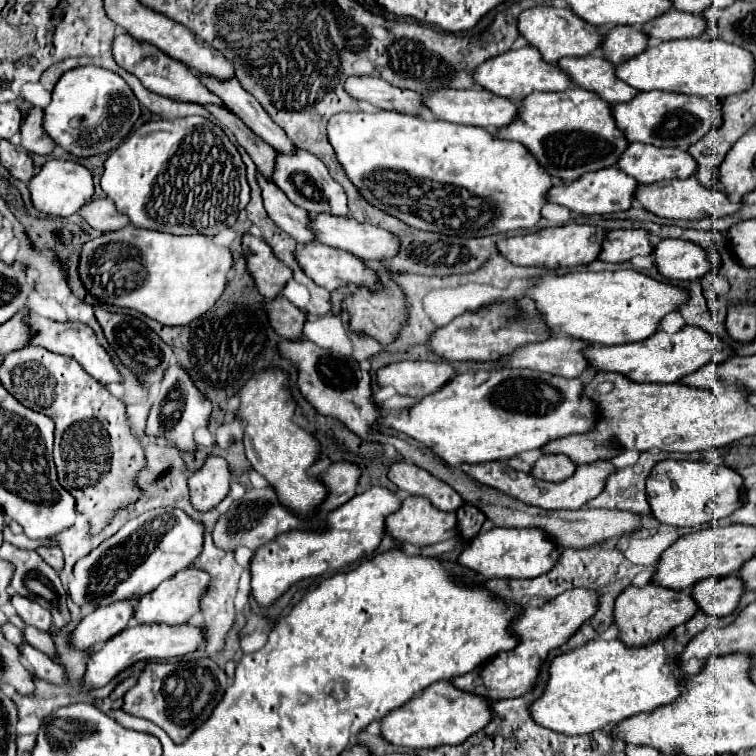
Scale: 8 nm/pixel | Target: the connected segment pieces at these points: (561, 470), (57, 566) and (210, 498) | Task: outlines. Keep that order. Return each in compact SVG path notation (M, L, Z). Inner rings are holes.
M543 454L531 468L531 476L545 482L563 482L573 476L575 464L561 454Z
M39 546L37 554L53 568L53 570L61 570L63 568L63 554L59 548L51 548L51 546Z
M209 456L205 466L187 480L187 486L189 500L195 510L207 512L215 508L229 494L231 472L227 462L219 456Z

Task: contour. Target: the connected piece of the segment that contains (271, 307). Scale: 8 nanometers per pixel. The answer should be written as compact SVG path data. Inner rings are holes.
M277 296L275 300L269 300L263 304L263 310L269 318L269 324L273 330L287 340L297 340L301 338L301 328L305 322L305 314L293 306L287 298Z

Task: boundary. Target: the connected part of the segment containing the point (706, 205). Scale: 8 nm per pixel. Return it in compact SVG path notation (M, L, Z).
M695 176L685 180L663 180L651 186L641 186L635 190L635 200L641 202L641 206L661 218L673 218L673 220L701 220L703 216L729 216L739 210L739 202L729 202L729 198L715 190L705 188L697 182Z

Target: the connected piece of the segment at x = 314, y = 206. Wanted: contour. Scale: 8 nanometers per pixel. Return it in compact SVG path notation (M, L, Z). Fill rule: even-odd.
M295 148L293 154L277 152L275 168L273 168L273 182L287 194L287 198L295 206L307 210L309 214L317 214L317 212L329 212L335 216L347 214L347 196L343 188L329 176L325 164L321 164L321 160L309 154L307 150Z

